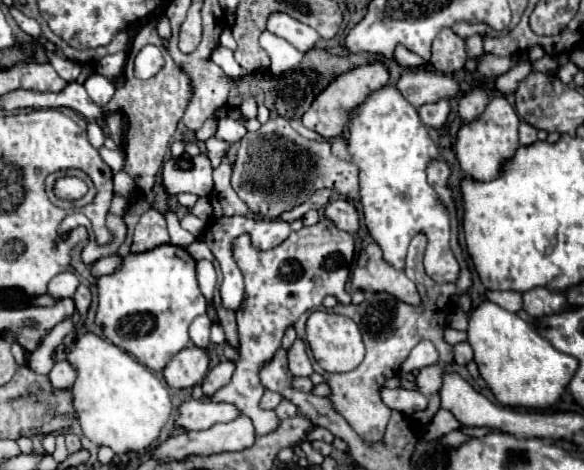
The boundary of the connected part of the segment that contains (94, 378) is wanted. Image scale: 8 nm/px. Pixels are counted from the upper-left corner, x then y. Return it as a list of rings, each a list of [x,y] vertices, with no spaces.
[[[89,331],[73,343],[67,361],[77,371],[71,393],[73,409],[85,437],[95,445],[111,447],[115,453],[147,451],[171,415],[167,387],[121,347]]]

